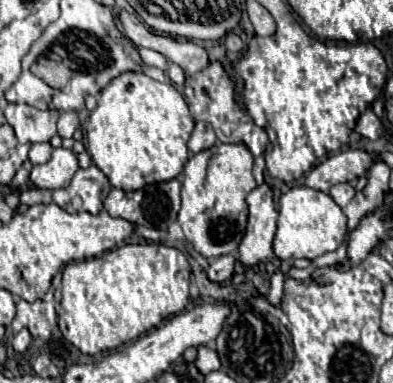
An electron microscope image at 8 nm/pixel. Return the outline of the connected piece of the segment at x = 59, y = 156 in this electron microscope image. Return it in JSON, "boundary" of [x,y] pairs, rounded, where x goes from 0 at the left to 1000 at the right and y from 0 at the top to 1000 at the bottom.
{"boundary":[[[142,386],[117,428],[81,439],[76,475],[92,491],[168,491],[193,444],[198,444],[193,402],[168,386]]]}

